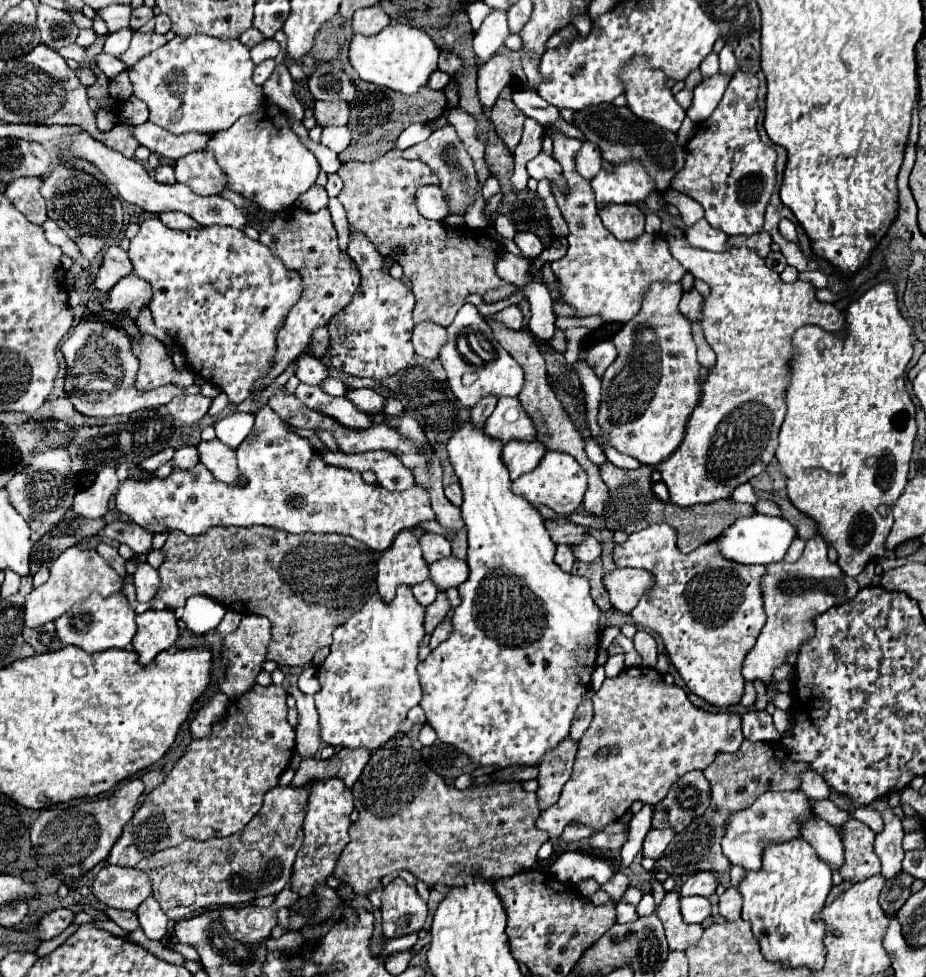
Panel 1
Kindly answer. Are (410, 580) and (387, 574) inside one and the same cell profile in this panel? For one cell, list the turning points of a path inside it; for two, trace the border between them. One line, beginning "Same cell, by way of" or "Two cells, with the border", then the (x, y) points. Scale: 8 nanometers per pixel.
Same cell, by way of (397, 580)

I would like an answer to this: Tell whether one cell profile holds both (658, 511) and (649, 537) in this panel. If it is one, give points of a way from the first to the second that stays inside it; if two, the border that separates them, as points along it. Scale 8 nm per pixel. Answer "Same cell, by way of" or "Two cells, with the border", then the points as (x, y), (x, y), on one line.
Two cells, with the border (629, 535), (639, 532), (649, 525), (653, 526), (654, 524), (664, 523), (676, 530), (677, 545), (683, 553), (693, 552), (702, 544), (712, 543)

